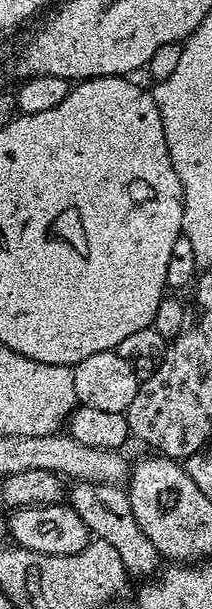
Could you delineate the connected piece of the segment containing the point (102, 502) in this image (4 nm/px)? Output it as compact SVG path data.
M73 482L70 487L70 506L78 513L78 517L82 517L82 521L86 521L89 532L95 538L101 539L102 541L110 541L110 545L114 545L114 549L118 549L120 560L123 561L124 567L127 568L129 576L155 576L152 574L155 573L156 566L158 566L158 571L162 563L161 553L158 549L154 549L154 541L150 541L150 537L146 537L146 533L142 533L141 527L138 526L138 521L134 521L134 509L130 509L130 497L123 486L115 483Z

